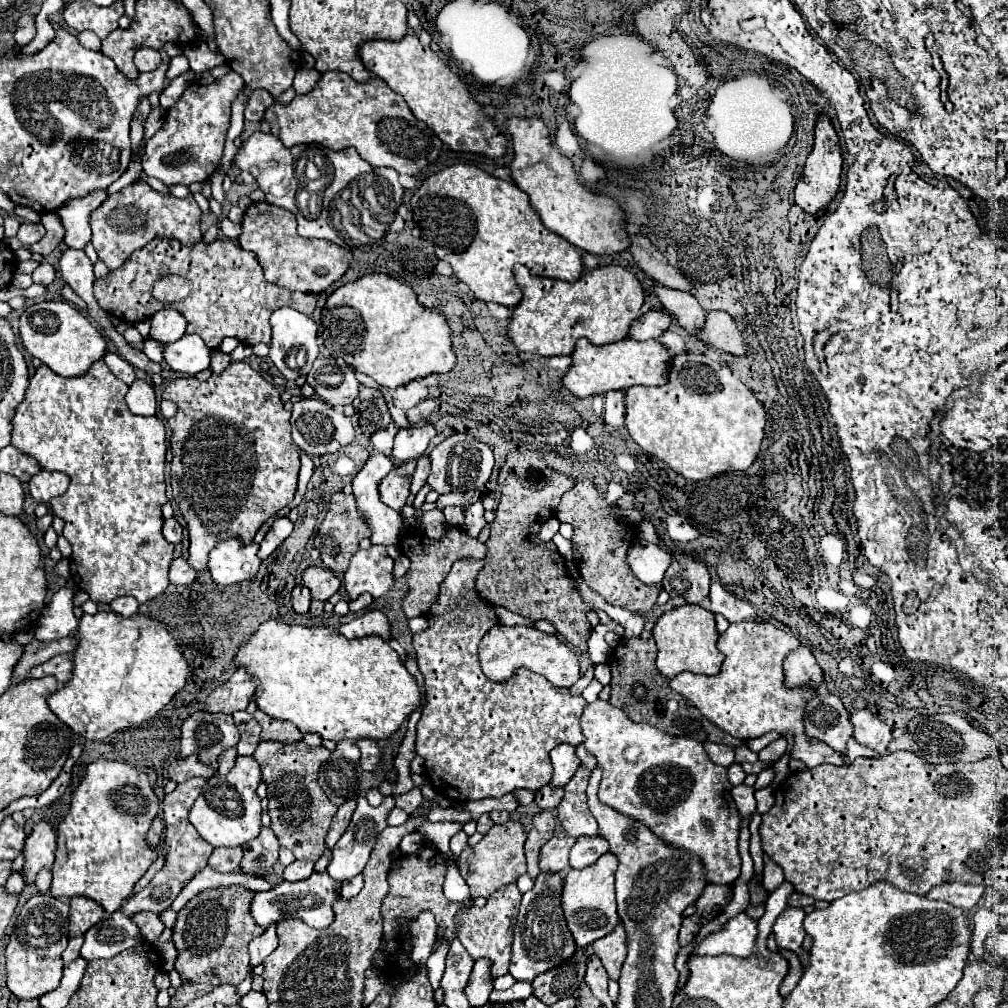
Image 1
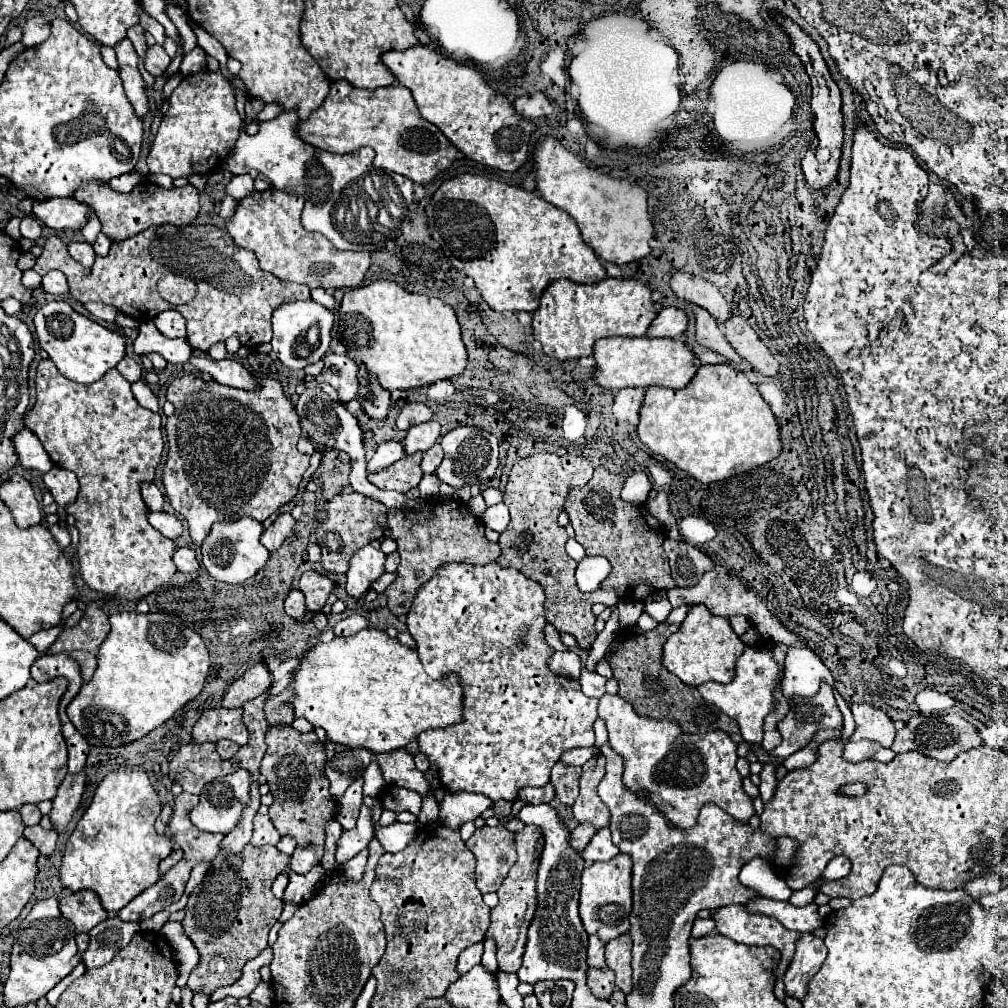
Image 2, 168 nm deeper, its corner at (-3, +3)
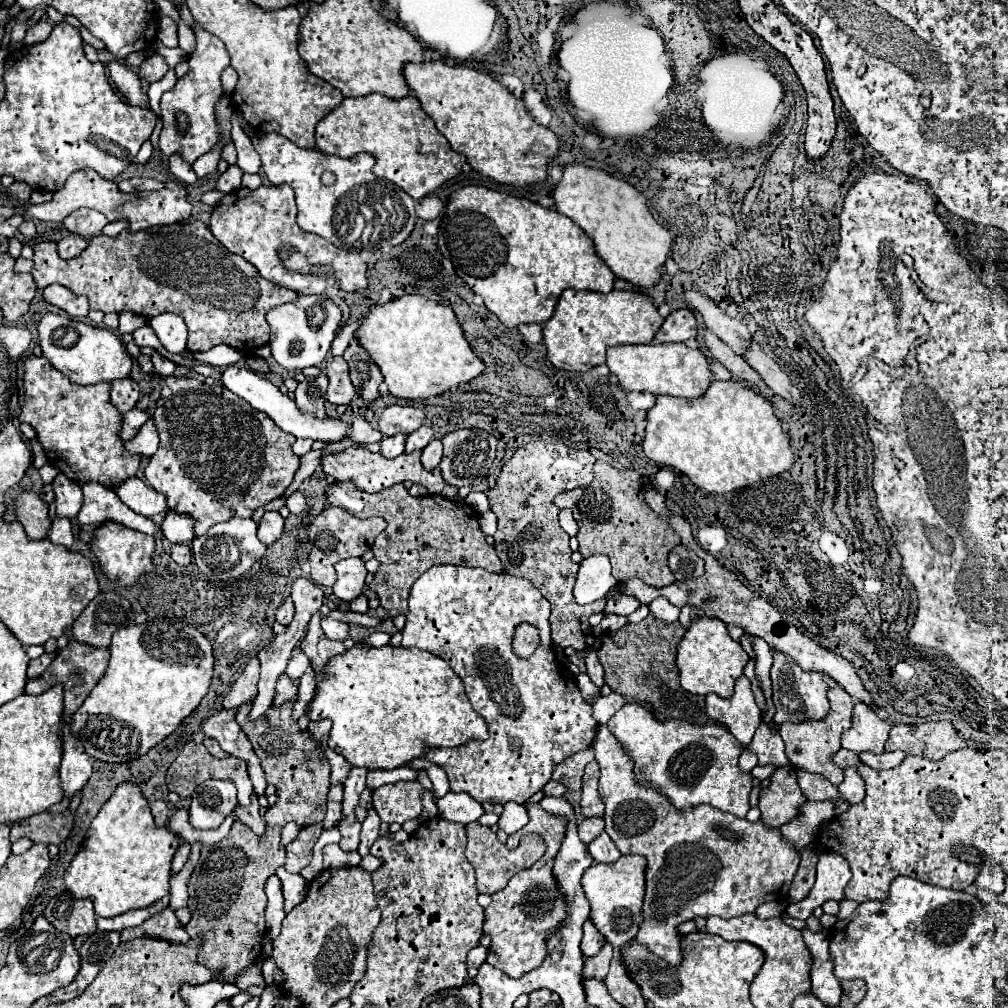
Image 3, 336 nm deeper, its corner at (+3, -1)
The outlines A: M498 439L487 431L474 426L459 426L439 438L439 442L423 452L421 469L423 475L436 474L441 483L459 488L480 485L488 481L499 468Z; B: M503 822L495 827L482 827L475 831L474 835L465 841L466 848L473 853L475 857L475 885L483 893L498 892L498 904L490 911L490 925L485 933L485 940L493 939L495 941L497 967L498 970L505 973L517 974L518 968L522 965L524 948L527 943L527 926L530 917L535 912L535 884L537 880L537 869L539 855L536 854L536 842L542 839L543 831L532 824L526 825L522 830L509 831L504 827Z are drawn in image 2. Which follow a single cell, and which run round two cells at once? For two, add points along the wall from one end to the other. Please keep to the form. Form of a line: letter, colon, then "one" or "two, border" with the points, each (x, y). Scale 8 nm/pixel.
A: two, border (439, 442), (438, 444), (442, 449), (442, 457), (435, 472)
B: two, border (516, 832), (514, 839), (516, 860), (501, 881), (499, 891)

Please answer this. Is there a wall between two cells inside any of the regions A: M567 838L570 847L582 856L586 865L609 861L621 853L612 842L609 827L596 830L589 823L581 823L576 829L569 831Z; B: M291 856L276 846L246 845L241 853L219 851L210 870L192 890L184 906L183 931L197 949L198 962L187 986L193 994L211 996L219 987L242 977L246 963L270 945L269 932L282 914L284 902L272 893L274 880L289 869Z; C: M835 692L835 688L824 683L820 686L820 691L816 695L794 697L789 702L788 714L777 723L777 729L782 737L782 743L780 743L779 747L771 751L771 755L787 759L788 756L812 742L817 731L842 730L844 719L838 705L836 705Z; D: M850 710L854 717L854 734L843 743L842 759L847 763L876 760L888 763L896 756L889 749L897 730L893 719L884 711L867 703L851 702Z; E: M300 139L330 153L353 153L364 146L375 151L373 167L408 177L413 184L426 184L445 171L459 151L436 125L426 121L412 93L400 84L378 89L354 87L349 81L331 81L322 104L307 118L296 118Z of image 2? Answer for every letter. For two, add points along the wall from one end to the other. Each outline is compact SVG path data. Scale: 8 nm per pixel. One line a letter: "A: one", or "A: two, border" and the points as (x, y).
A: two, border (597, 830), (588, 842), (579, 853)
B: one
C: one
D: two, border (850, 740), (869, 739), (877, 741), (888, 748)
E: one

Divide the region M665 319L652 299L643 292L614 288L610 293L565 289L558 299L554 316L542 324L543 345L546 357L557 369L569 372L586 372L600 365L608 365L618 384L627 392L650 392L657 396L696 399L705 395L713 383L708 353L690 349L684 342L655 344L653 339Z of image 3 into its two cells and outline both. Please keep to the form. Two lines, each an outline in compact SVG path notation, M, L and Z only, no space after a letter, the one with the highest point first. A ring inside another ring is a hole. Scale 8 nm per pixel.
M614 288L610 293L565 289L554 316L542 324L546 357L557 369L586 372L606 364L610 346L650 344L665 319L643 292Z
M684 342L610 346L607 349L606 365L627 392L650 392L657 396L696 399L705 395L715 380L708 353L700 348L690 349Z

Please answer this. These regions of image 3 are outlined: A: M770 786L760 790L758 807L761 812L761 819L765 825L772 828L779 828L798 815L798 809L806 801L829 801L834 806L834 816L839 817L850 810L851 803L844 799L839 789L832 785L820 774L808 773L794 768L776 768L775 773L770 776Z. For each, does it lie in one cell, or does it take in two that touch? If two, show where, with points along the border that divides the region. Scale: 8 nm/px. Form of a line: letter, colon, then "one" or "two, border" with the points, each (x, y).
A: two, border (795, 770), (797, 786), (807, 800)

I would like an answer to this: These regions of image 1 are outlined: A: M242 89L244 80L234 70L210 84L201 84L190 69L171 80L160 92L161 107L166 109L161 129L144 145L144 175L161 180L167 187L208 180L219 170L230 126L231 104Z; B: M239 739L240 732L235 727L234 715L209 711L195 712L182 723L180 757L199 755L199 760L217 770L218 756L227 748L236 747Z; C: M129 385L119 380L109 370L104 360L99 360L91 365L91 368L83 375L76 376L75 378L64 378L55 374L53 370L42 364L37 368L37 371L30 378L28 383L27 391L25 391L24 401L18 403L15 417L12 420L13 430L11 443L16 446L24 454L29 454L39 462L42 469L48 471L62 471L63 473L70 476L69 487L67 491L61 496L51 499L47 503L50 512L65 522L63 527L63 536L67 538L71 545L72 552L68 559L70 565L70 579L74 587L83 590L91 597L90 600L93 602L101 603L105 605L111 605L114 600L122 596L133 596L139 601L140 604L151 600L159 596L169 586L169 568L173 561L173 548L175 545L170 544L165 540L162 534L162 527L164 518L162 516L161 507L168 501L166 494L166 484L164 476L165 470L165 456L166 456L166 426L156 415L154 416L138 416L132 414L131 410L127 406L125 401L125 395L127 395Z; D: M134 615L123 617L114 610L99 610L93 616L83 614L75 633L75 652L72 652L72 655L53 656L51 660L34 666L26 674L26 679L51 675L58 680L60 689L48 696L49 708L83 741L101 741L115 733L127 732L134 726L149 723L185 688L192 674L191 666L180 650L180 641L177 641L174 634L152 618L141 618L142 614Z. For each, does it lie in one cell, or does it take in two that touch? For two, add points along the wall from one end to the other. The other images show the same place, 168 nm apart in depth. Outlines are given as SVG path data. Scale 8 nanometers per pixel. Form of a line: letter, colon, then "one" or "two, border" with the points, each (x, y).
A: two, border (195, 79), (184, 89), (173, 105), (166, 109)
B: one
C: one
D: two, border (72, 655), (73, 668), (70, 680), (60, 687)

